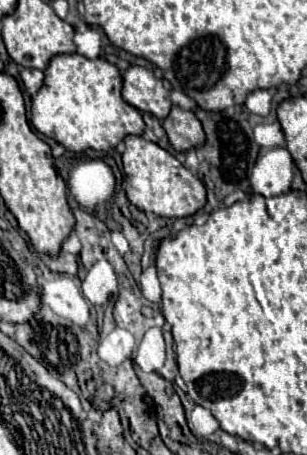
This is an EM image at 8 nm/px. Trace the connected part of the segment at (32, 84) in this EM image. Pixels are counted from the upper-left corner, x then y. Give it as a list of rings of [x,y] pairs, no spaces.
[[[22,68],[20,70],[20,78],[24,82],[24,88],[30,96],[34,96],[42,84],[44,84],[44,72],[42,70],[36,70],[36,68]]]

